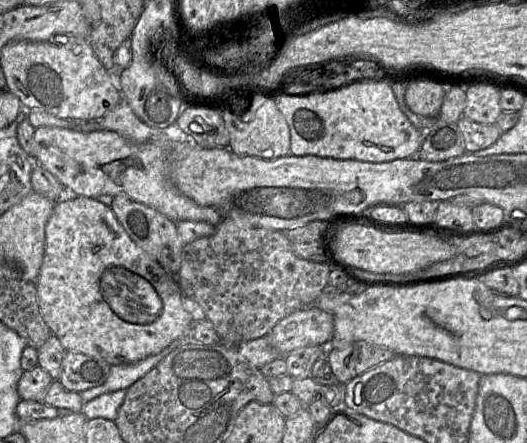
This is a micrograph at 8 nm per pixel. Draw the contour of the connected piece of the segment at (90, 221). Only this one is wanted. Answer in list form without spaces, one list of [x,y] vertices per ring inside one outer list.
[[[68,195],[55,203],[52,214],[45,229],[45,251],[36,281],[37,299],[42,317],[51,333],[58,338],[68,352],[82,353],[108,362],[111,366],[131,365],[145,358],[156,355],[172,342],[192,335],[195,322],[184,308],[184,294],[175,275],[168,272],[147,252],[135,244],[116,218],[111,207],[104,205],[95,198]]]

